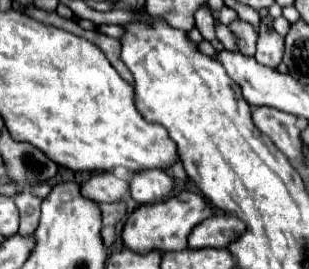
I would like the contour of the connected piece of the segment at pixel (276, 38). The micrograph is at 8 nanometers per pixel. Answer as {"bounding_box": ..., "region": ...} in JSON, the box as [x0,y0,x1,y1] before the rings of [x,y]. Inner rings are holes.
{"bounding_box":[255,31,283,69],"region":[[[261,31],[257,41],[257,53],[255,53],[257,63],[277,69],[281,57],[283,57],[283,37],[275,31]]]}

